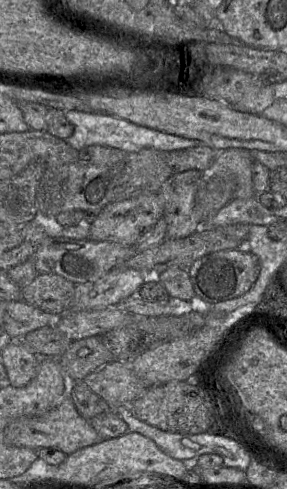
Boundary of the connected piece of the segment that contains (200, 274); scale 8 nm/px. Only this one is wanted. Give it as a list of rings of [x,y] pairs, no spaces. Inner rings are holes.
[[[221,250],[203,256],[193,263],[188,270],[195,294],[209,304],[230,300],[249,291],[256,282],[260,273],[259,258],[247,250]]]

